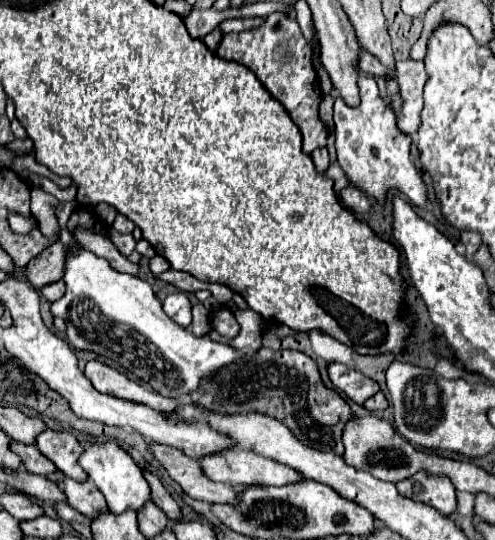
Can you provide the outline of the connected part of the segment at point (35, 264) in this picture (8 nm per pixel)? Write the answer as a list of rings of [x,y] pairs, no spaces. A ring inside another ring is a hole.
[[[54,242],[52,246],[48,246],[48,250],[38,254],[26,266],[28,282],[40,290],[44,284],[60,280],[66,268],[66,256],[68,256],[68,248],[62,242]]]

